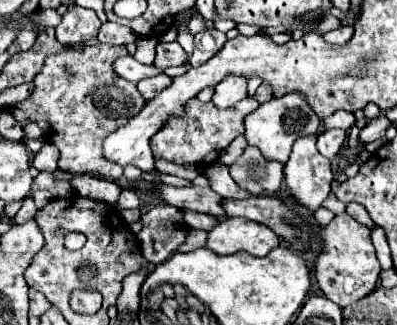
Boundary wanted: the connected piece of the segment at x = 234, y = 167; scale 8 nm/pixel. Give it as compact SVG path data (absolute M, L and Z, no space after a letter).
M247 146L243 154L229 166L233 180L255 196L277 196L283 182L285 164L273 162L259 148Z

